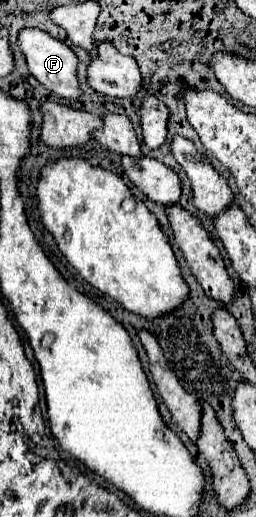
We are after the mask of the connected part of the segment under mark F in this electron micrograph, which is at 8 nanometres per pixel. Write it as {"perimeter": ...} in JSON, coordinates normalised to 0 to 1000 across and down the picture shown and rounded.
{"perimeter":[[[90,56],[74,64],[74,91],[90,99],[90,106],[105,110],[105,126],[121,145],[191,176],[207,176],[215,184],[246,188],[246,191],[277,191],[277,195],[309,195],[316,191],[316,172],[309,172],[309,153],[301,153],[301,106],[238,79],[207,75],[191,64],[160,60],[160,56]]]}

